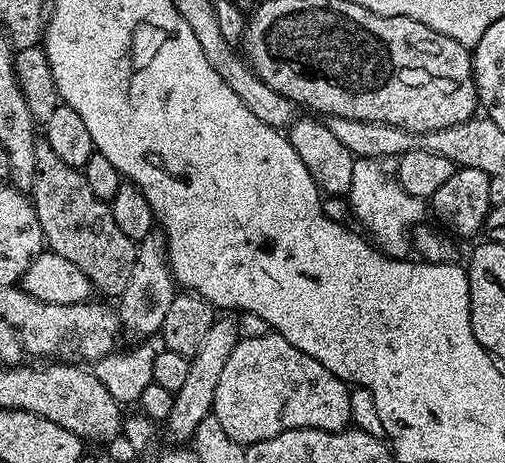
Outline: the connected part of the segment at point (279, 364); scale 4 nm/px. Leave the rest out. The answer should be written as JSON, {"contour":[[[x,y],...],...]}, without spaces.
{"contour":[[[270,332],[256,338],[240,337],[233,352],[229,352],[229,360],[225,360],[225,368],[221,368],[221,376],[217,379],[213,416],[221,420],[221,428],[225,428],[225,432],[229,432],[229,436],[233,436],[235,442],[250,444],[277,437],[286,430],[303,427],[329,431],[346,430],[351,422],[350,399],[351,390],[348,383],[341,381],[333,372],[329,372],[325,364],[313,360],[313,356],[293,348],[289,340]]]}

